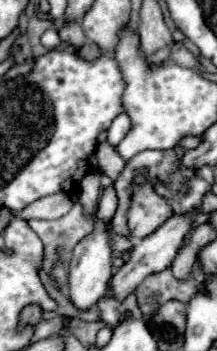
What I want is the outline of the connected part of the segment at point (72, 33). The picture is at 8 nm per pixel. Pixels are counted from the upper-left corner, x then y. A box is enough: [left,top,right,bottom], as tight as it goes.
[58,20,86,48]

